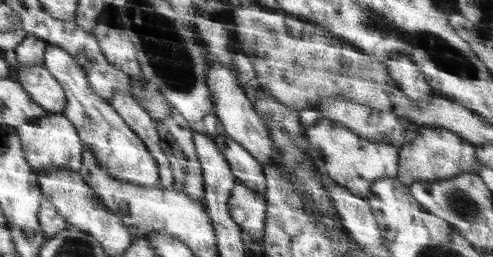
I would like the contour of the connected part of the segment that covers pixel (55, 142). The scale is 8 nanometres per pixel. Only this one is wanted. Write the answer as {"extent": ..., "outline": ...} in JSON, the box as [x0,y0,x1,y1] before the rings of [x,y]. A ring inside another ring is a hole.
{"extent":[16,112,84,174],"outline":[[[50,112],[43,117],[27,121],[16,127],[22,148],[27,153],[27,161],[37,174],[46,174],[51,170],[79,171],[84,151],[83,141],[79,138],[74,123],[62,112]]]}

